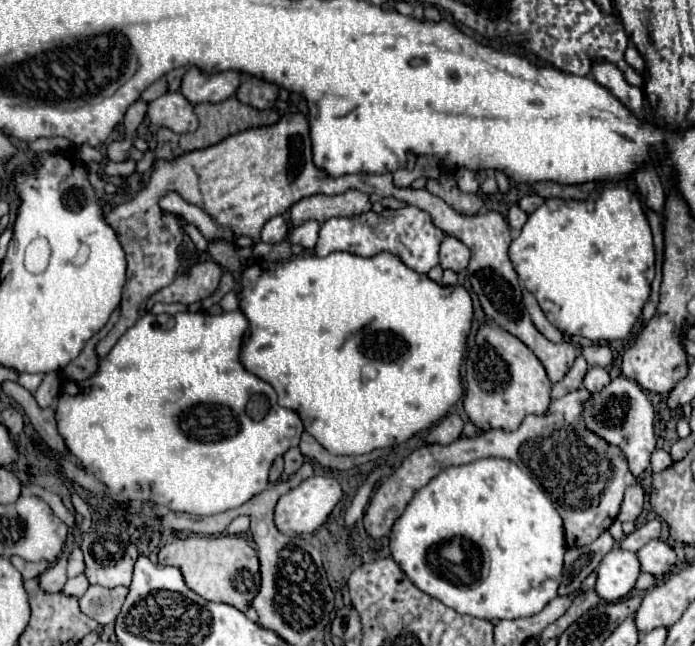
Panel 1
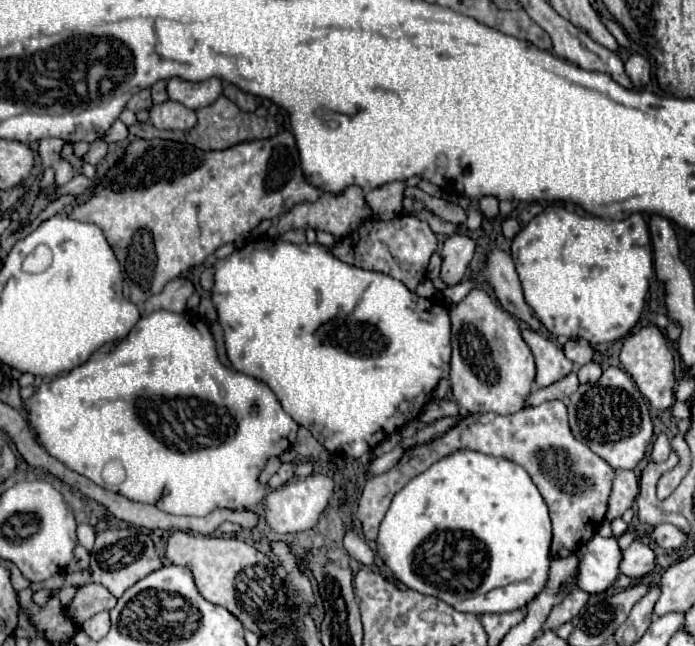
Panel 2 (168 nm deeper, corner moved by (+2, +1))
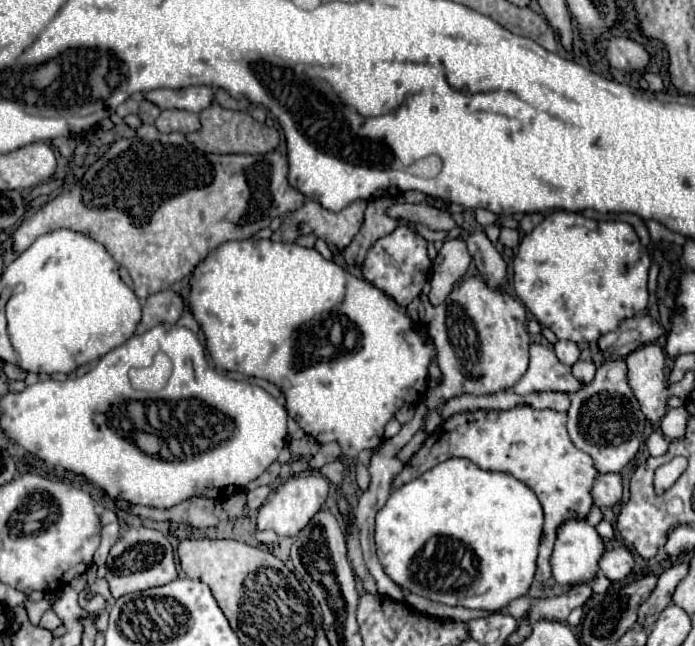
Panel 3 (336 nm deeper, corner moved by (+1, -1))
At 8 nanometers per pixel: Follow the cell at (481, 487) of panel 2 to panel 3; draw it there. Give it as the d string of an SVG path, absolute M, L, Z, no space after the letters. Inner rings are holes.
M449 458L389 496L377 512L375 544L385 574L403 590L449 606L497 612L533 586L541 528L543 508L529 486L507 472L481 470L467 458Z

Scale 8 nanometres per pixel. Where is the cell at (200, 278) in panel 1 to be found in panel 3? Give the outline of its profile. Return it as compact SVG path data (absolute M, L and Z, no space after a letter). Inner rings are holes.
M163 290L147 298L143 304L143 318L137 326L137 334L157 326L157 324L175 324L183 314L183 298L173 290Z

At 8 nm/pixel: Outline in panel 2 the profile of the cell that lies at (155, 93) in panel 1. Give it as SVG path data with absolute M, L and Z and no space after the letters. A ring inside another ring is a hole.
M140 90L136 94L132 94L132 98L128 100L126 108L132 110L132 112L138 112L138 110L146 110L152 106L152 98L150 98L150 90Z

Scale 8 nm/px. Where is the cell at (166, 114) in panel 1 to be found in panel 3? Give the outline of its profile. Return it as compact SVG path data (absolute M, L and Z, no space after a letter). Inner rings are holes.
M163 110L155 120L157 130L161 132L197 132L201 128L197 114L185 110Z

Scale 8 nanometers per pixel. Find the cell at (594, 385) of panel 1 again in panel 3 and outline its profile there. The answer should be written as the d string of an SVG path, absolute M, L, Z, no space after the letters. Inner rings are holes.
M579 360L579 362L575 362L573 364L573 376L579 380L579 382L591 382L593 380L593 376L595 376L595 364L593 362L583 362L583 360Z

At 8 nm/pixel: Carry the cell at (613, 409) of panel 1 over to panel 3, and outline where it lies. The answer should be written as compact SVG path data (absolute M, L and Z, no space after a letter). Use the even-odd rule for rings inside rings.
M611 358L597 368L593 382L581 384L581 388L571 396L567 430L573 444L587 452L595 460L599 472L621 472L637 454L643 432L645 416L633 390L629 388L627 364L623 358Z

